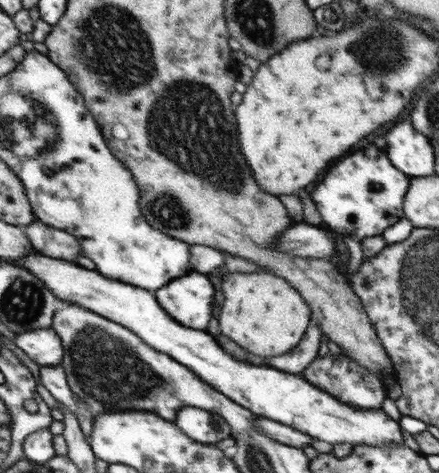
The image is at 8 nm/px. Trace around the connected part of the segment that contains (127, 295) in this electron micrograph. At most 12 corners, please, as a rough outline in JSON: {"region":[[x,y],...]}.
{"region":[[44,253],[18,262],[250,413],[330,445],[403,446],[382,410],[232,358],[157,295]]}

